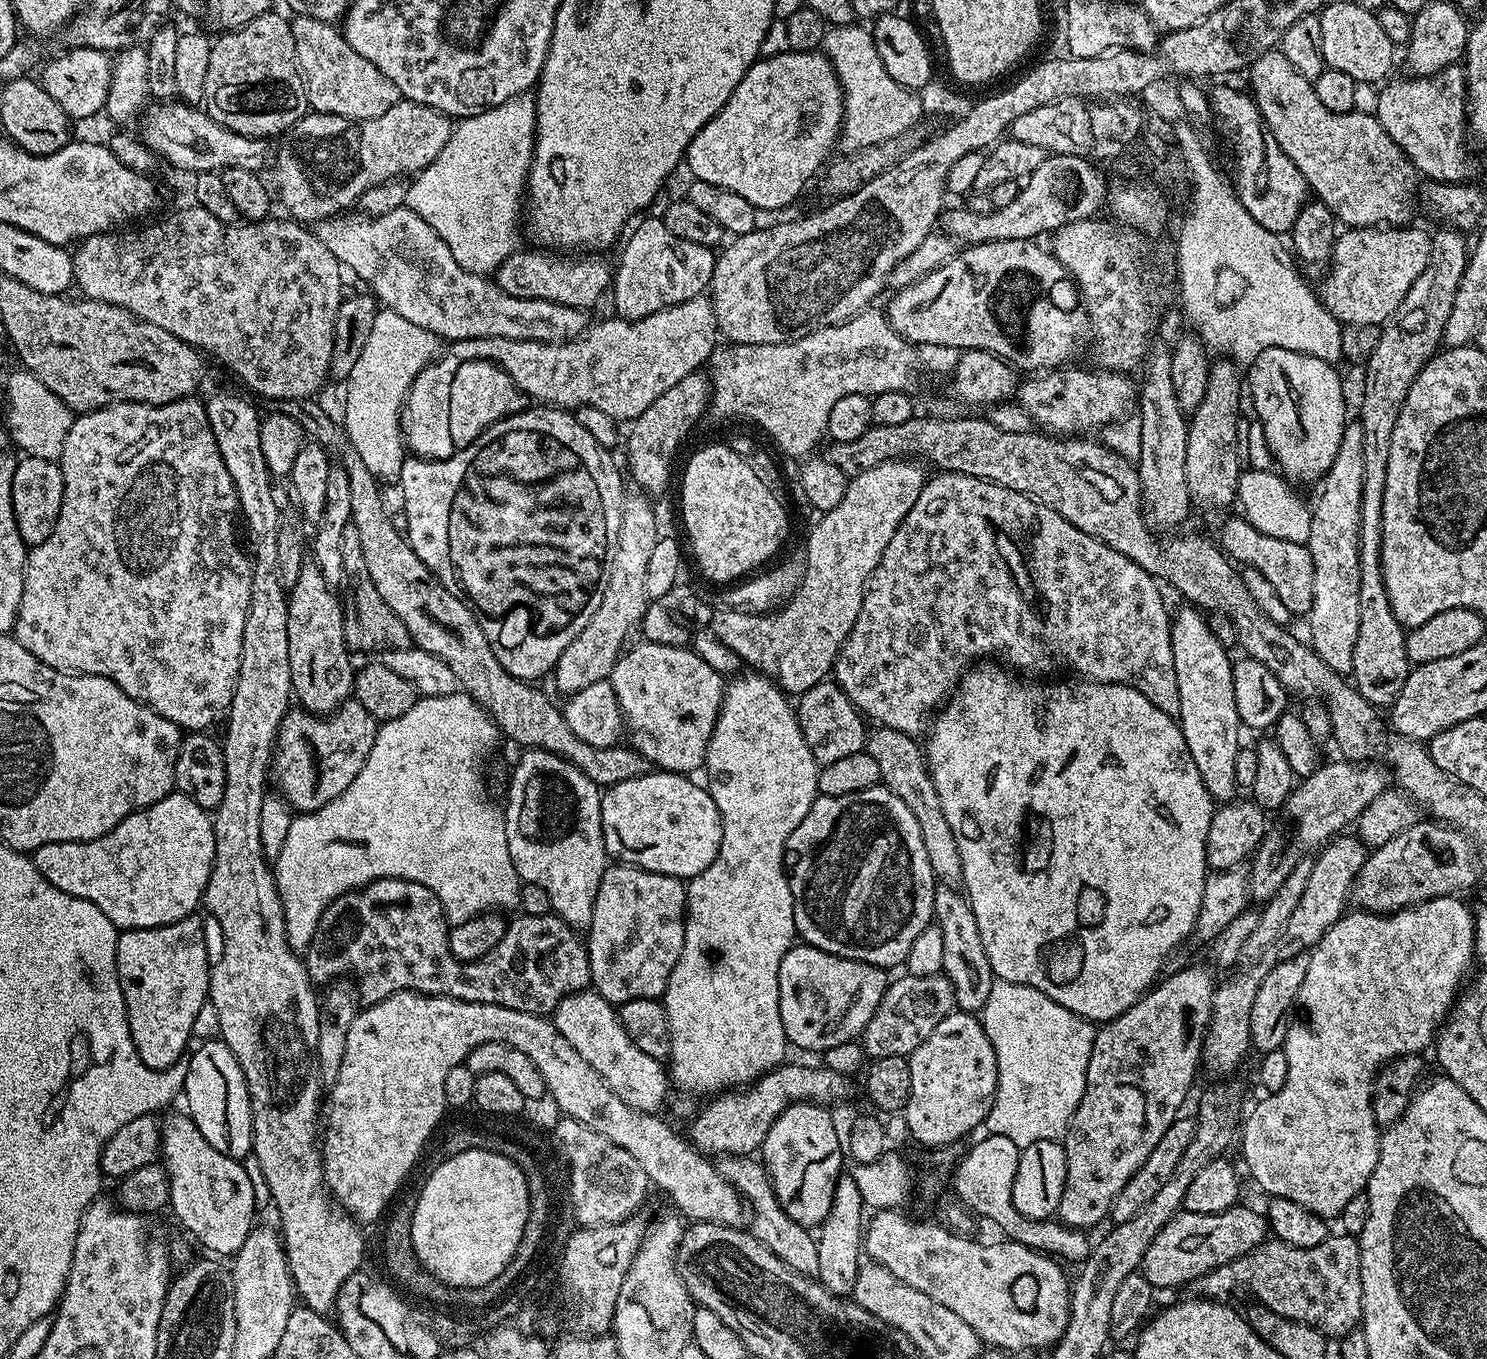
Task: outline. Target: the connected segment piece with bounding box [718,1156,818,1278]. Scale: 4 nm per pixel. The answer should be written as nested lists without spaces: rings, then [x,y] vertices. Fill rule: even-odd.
[[[726,1156],[719,1161],[718,1169],[722,1178],[733,1184],[746,1201],[750,1209],[750,1224],[752,1220],[750,1225],[752,1235],[761,1240],[778,1259],[786,1262],[786,1266],[790,1266],[798,1274],[815,1278],[818,1274],[817,1237],[786,1214],[784,1205],[778,1202],[774,1194],[772,1180],[763,1163],[752,1156]]]

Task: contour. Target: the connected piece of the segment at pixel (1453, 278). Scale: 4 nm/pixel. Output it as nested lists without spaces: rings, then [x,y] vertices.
[[[1444,226],[1441,232],[1431,233],[1432,249],[1430,262],[1426,262],[1426,270],[1414,278],[1414,286],[1406,293],[1406,298],[1398,302],[1398,310],[1385,320],[1378,338],[1378,346],[1374,346],[1374,354],[1370,354],[1368,363],[1363,365],[1364,389],[1360,392],[1360,416],[1358,423],[1362,426],[1362,454],[1364,455],[1365,473],[1362,477],[1362,510],[1360,511],[1360,533],[1358,534],[1358,642],[1354,642],[1354,666],[1350,676],[1354,687],[1366,698],[1366,702],[1377,706],[1391,706],[1398,698],[1402,686],[1410,671],[1410,661],[1406,654],[1406,630],[1394,618],[1390,610],[1390,600],[1386,598],[1386,588],[1382,582],[1382,566],[1380,565],[1380,547],[1382,546],[1382,494],[1386,488],[1386,462],[1390,458],[1390,434],[1394,430],[1394,422],[1398,422],[1398,414],[1402,410],[1402,402],[1418,374],[1424,369],[1424,363],[1431,360],[1441,347],[1446,322],[1450,318],[1450,310],[1454,310],[1454,298],[1458,294],[1460,280],[1468,265],[1470,244],[1464,241],[1465,233],[1451,226]]]

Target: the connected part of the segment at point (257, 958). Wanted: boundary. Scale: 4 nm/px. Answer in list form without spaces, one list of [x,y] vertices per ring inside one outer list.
[[[216,392],[209,400],[206,400],[204,409],[210,422],[210,430],[214,430],[214,442],[218,442],[218,454],[222,454],[222,462],[226,462],[226,470],[230,470],[230,478],[236,487],[236,493],[240,499],[240,512],[248,519],[248,532],[256,539],[256,556],[254,552],[254,563],[252,566],[252,581],[250,582],[250,606],[246,614],[246,630],[242,630],[242,654],[240,655],[240,669],[238,670],[238,682],[234,690],[232,704],[227,710],[226,721],[228,720],[228,729],[222,735],[222,747],[224,750],[224,761],[226,762],[226,790],[222,793],[222,802],[214,810],[214,819],[212,829],[214,830],[214,842],[216,843],[216,857],[212,863],[212,873],[208,879],[207,886],[204,887],[203,907],[208,907],[208,912],[214,919],[220,923],[220,936],[224,939],[224,949],[220,952],[220,957],[215,957],[214,963],[210,968],[208,977],[208,994],[210,997],[210,1008],[216,1011],[216,1020],[220,1023],[219,1039],[224,1041],[226,1046],[238,1058],[238,1066],[246,1078],[248,1087],[248,1097],[252,1107],[252,1151],[251,1153],[258,1156],[259,1165],[262,1168],[262,1174],[265,1175],[266,1185],[270,1188],[272,1195],[271,1203],[280,1215],[280,1224],[278,1231],[284,1241],[284,1252],[288,1255],[288,1269],[292,1275],[294,1292],[297,1297],[300,1296],[303,1303],[315,1312],[325,1314],[331,1313],[336,1307],[336,1295],[341,1286],[346,1282],[346,1278],[353,1276],[355,1272],[361,1271],[360,1263],[364,1260],[364,1236],[360,1233],[361,1225],[353,1219],[341,1207],[336,1207],[330,1199],[329,1191],[324,1182],[324,1157],[322,1148],[318,1140],[318,1128],[316,1132],[316,1115],[321,1115],[322,1100],[320,1104],[320,1088],[322,1081],[320,1078],[320,1063],[318,1062],[318,1022],[320,1021],[320,1004],[318,1003],[318,992],[311,980],[308,979],[308,969],[304,967],[304,961],[294,951],[291,944],[288,943],[286,934],[286,922],[284,921],[284,903],[280,901],[280,895],[276,889],[276,877],[274,875],[273,865],[264,856],[262,850],[262,834],[258,831],[262,811],[262,802],[266,795],[264,783],[267,785],[270,780],[270,765],[272,762],[272,753],[276,746],[276,732],[280,729],[280,723],[285,714],[290,710],[288,699],[293,699],[292,679],[290,678],[290,642],[286,634],[286,618],[288,617],[288,602],[286,599],[286,589],[282,586],[280,575],[278,574],[278,530],[282,523],[280,508],[276,505],[276,496],[272,493],[273,479],[270,477],[266,458],[262,452],[262,438],[260,437],[260,424],[262,421],[261,414],[256,413],[256,408],[247,400],[247,395],[239,396],[236,392]]]

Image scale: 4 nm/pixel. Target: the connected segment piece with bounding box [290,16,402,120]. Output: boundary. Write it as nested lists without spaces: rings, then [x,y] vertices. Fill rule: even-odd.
[[[298,16],[298,22],[290,23],[294,38],[298,38],[298,42],[294,42],[296,58],[302,58],[304,62],[299,69],[300,76],[304,79],[306,104],[313,113],[321,116],[341,116],[347,120],[369,120],[378,118],[378,114],[386,114],[390,106],[401,100],[401,94],[394,82],[390,82],[390,78],[386,78],[386,74],[382,74],[382,70],[378,70],[374,62],[366,62],[366,58],[354,58],[352,54],[348,54],[350,50],[338,40],[341,29],[335,23],[309,16]],[[314,46],[338,48],[342,52],[342,70],[338,70],[336,74],[326,74],[326,66],[324,62],[320,62]]]

